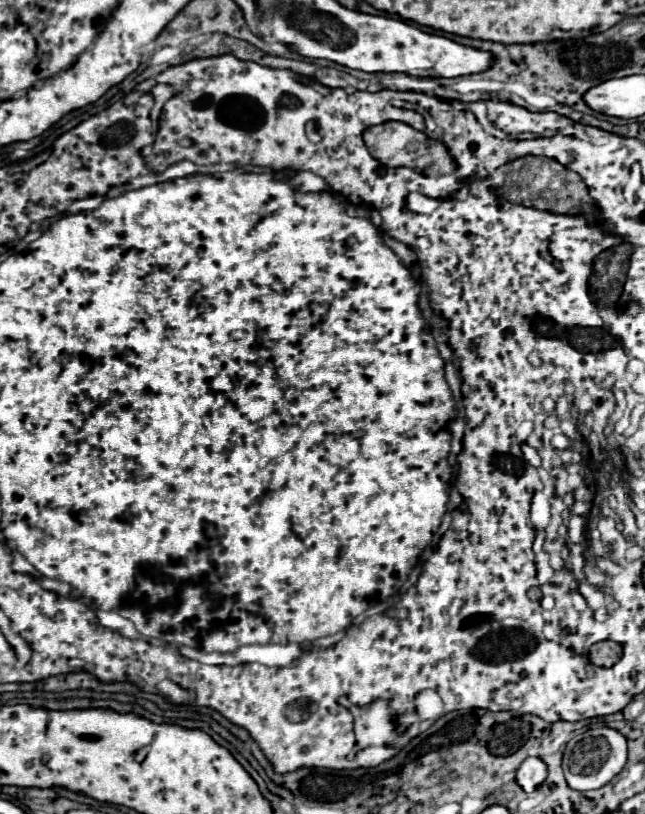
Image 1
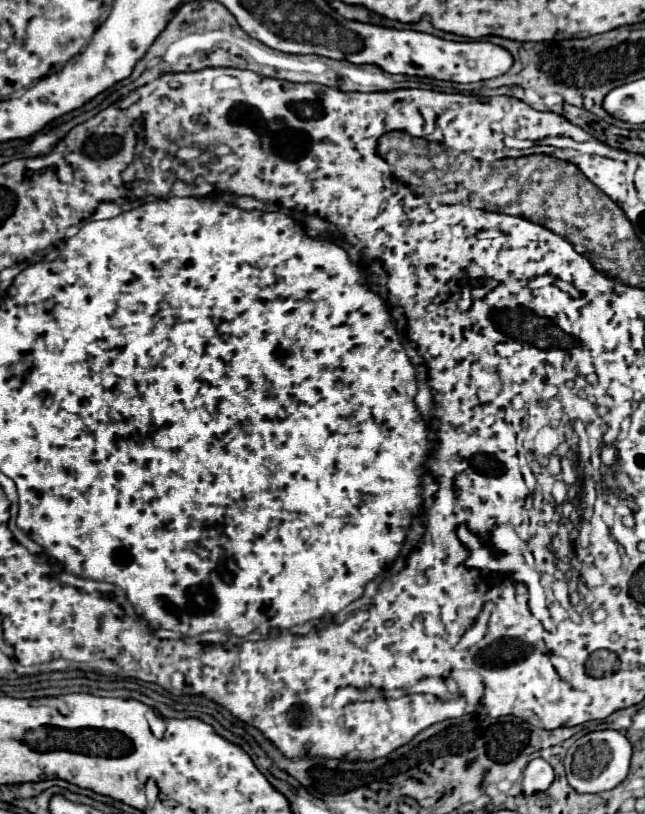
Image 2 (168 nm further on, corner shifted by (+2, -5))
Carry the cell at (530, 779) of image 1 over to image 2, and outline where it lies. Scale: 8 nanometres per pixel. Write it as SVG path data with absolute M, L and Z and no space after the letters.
M535 758L527 764L527 768L523 772L523 792L527 796L531 796L535 792L543 792L551 786L553 778L555 778L553 768L543 758Z

